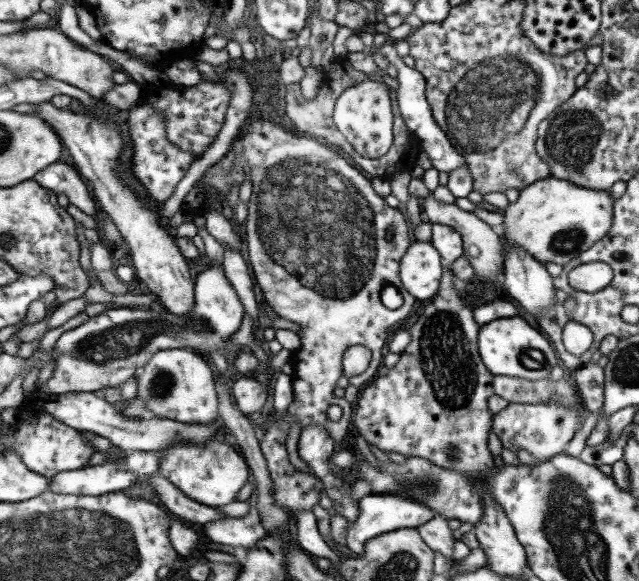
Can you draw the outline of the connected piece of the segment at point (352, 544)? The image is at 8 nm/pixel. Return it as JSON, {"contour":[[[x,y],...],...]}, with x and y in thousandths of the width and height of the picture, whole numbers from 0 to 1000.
{"contour":[[[587,850],[587,854],[571,854],[565,864],[565,885],[559,898],[546,898],[546,912],[540,923],[543,933],[543,950],[556,957],[568,957],[574,947],[574,933],[587,929],[596,919],[609,919],[615,912],[634,912],[634,909],[653,909],[665,905],[674,892],[681,892],[681,881],[668,867],[656,867],[653,861],[634,857],[634,854],[615,854],[615,850]]]}

